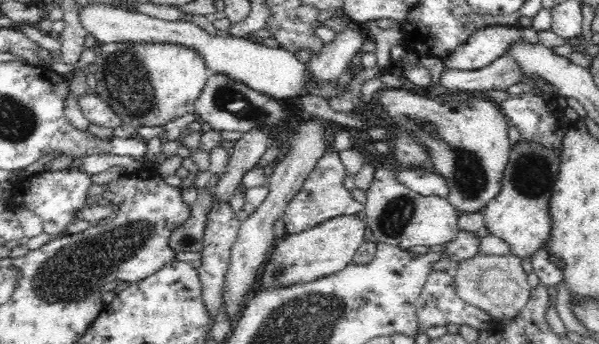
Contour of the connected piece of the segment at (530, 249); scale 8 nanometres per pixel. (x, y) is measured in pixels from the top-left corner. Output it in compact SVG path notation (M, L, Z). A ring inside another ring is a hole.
M520 137L509 152L503 173L503 191L481 211L488 233L504 239L509 244L509 253L521 259L531 259L550 238L552 221L548 205L559 177L559 166L560 155L553 148L543 148L541 144Z

